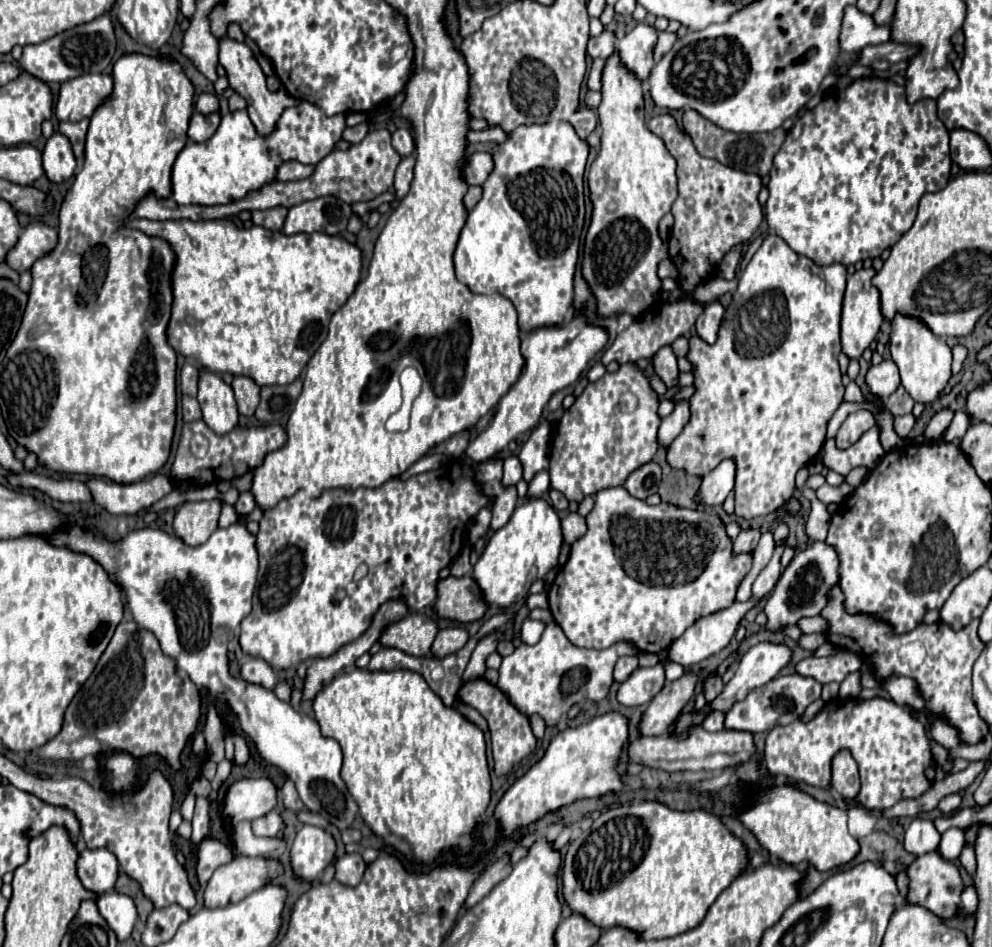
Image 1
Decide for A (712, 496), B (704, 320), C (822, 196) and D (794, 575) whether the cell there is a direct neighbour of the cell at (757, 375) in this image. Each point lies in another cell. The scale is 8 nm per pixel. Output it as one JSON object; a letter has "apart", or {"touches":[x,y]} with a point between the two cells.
{"A":{"touches":[717,466]},"B":{"touches":[716,334]},"C":{"touches":[803,254]},"D":"apart"}

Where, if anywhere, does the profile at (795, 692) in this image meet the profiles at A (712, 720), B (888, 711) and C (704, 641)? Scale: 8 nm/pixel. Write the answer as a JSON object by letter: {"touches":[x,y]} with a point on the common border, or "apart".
{"A":{"touches":[724,721]},"B":{"touches":[785,724]},"C":"apart"}

